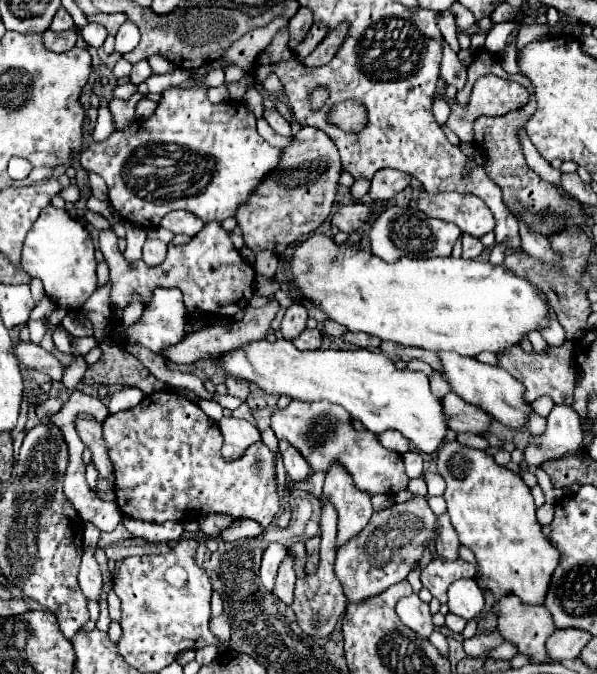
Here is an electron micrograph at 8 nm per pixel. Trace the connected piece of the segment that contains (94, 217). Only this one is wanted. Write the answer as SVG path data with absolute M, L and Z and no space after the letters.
M85 210L85 214L83 214L83 218L91 224L91 226L95 226L97 230L105 230L105 228L111 228L109 226L109 222L101 216L101 214L97 214L97 212L91 212L91 210Z

